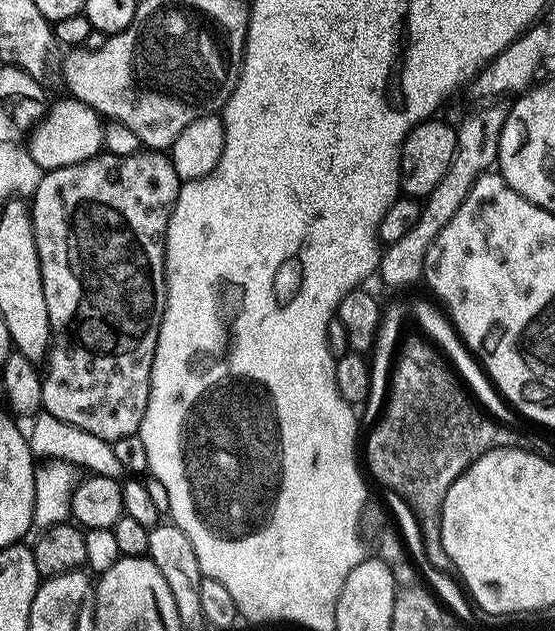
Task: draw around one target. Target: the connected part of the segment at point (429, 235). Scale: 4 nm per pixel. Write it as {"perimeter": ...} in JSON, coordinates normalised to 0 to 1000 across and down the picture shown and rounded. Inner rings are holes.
{"perimeter":[[[910,168],[876,170],[870,176],[843,184],[834,192],[832,201],[823,203],[825,235],[811,258],[807,274],[800,274],[793,293],[786,293],[786,300],[778,300],[778,306],[768,311],[750,350],[735,363],[735,369],[728,369],[721,382],[701,387],[686,399],[679,434],[688,436],[692,453],[705,455],[710,461],[724,461],[730,455],[742,453],[751,442],[755,447],[762,441],[764,414],[778,382],[786,382],[793,363],[800,363],[800,357],[814,350],[822,331],[829,331],[836,312],[843,312],[856,285],[892,263],[897,249],[897,225],[912,190],[912,179]]]}

